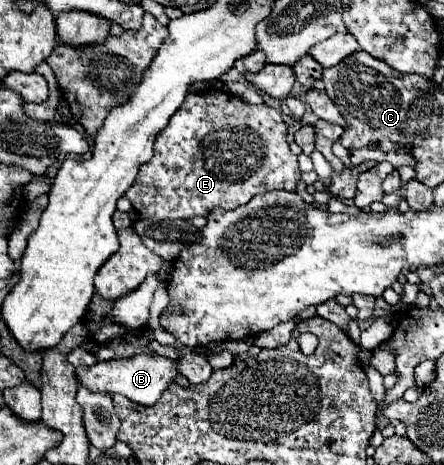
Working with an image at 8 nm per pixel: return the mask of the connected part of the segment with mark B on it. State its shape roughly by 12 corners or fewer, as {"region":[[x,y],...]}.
{"region":[[135,354],[77,368],[91,392],[153,406],[177,360]]}

